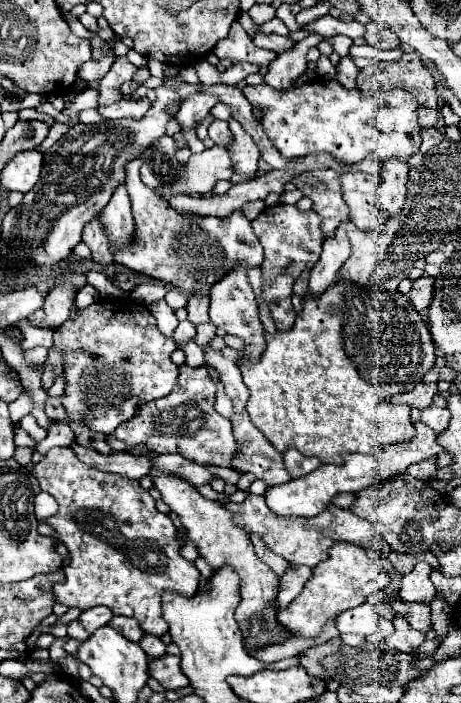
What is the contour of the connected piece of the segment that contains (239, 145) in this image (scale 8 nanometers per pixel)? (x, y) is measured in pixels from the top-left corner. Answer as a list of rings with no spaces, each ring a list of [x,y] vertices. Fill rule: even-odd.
[[[229,120],[229,128],[233,132],[233,144],[229,148],[231,152],[231,162],[237,174],[243,174],[247,178],[255,178],[257,176],[257,162],[259,162],[259,148],[255,146],[255,142],[251,140],[251,136],[247,132],[243,132],[243,128],[237,124],[237,120]]]

